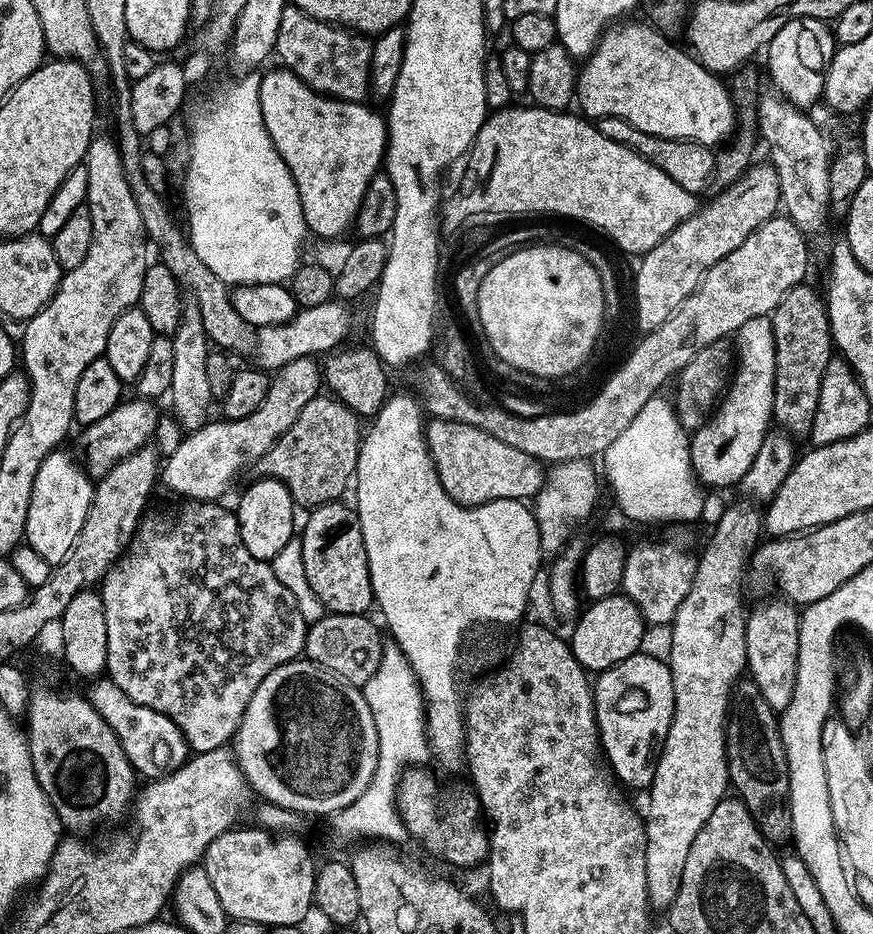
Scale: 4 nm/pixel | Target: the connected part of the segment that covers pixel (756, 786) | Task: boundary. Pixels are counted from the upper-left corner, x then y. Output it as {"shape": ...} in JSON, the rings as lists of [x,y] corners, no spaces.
{"shape":[[[744,678],[732,689],[730,715],[724,725],[724,745],[728,759],[728,783],[735,795],[750,810],[750,818],[758,826],[765,840],[773,846],[789,843],[792,840],[792,807],[790,806],[790,778],[788,777],[788,759],[784,753],[784,743],[780,737],[780,725],[777,713],[762,698],[758,686],[750,678]]]}

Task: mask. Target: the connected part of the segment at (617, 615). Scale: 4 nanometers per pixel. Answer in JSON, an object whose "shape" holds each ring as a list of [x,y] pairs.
{"shape":[[[623,594],[591,601],[579,613],[574,625],[576,629],[570,635],[572,653],[576,661],[592,674],[605,672],[618,662],[637,655],[641,651],[640,643],[644,640],[646,629],[646,621],[638,606]]]}

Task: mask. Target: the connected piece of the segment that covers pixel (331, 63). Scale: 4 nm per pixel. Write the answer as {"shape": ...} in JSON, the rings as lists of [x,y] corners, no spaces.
{"shape":[[[285,6],[282,10],[282,23],[278,25],[278,38],[274,49],[280,55],[279,63],[293,72],[302,83],[330,96],[333,100],[360,102],[368,92],[368,65],[370,44],[363,35],[353,34],[349,29],[324,20],[315,20],[301,8]]]}

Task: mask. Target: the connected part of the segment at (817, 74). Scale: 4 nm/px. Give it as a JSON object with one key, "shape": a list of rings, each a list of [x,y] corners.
{"shape":[[[798,18],[786,22],[778,34],[768,43],[768,72],[772,75],[772,84],[777,93],[795,104],[797,108],[811,109],[815,100],[824,94],[824,73],[832,60],[832,53],[838,45],[830,31],[829,25],[814,18]]]}

